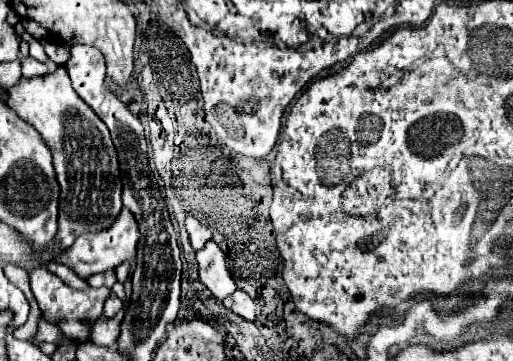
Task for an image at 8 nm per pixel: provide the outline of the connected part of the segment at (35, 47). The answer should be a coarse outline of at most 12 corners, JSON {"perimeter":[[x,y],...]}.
{"perimeter":[[27,31],[20,39],[29,43],[29,53],[40,62],[48,60],[43,46]]}

